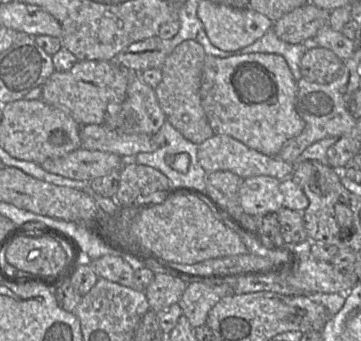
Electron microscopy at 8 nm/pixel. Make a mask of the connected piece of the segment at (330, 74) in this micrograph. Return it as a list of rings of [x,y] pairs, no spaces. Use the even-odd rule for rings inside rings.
[[[309,46],[301,58],[300,72],[311,82],[328,84],[341,75],[343,62],[327,48]]]

